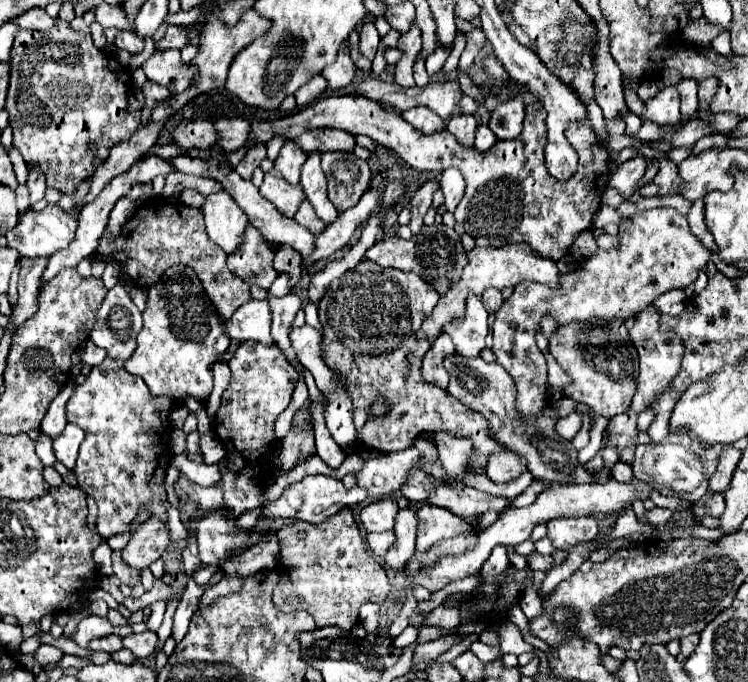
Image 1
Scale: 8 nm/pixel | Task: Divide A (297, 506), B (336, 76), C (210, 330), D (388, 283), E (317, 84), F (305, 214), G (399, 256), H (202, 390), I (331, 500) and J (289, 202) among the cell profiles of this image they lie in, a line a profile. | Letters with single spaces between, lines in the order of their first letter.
A I
B
C H
D
E
F
G
J

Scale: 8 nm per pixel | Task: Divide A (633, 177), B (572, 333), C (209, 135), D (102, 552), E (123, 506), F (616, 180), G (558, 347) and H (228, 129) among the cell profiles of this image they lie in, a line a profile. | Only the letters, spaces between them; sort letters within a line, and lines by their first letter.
A F
B G
C
D
E
H

